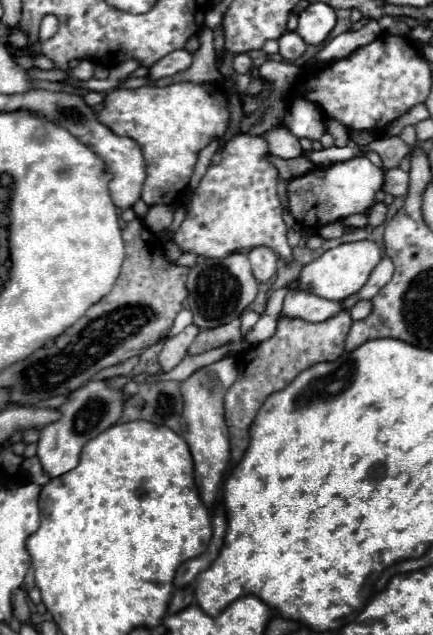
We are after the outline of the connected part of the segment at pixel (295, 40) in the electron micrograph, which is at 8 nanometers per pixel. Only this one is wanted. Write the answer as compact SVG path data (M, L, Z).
M285 32L279 38L279 54L287 62L295 62L305 54L305 50L307 50L307 44L301 40L301 36L297 36L297 32Z

